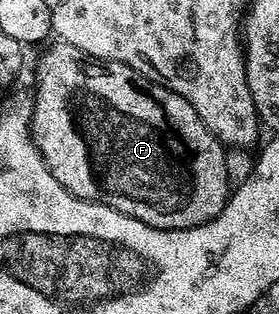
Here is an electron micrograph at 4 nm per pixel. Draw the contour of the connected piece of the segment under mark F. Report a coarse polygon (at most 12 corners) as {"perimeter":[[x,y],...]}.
{"perimeter":[[46,47],[31,138],[73,196],[212,222],[227,150],[189,100]]}

